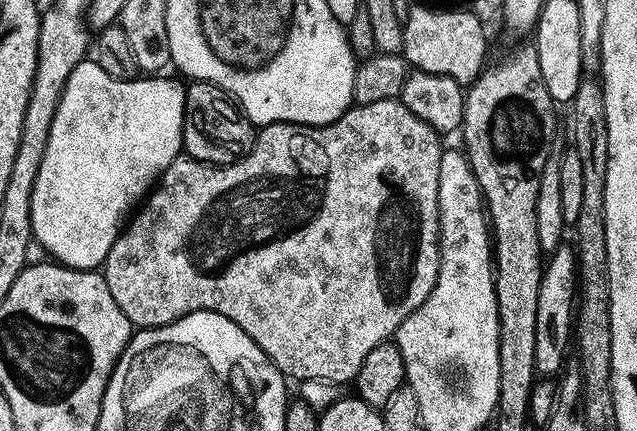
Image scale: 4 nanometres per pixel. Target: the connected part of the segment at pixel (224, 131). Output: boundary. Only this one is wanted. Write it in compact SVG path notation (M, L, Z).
M201 81L191 82L186 87L186 125L182 129L182 145L190 159L198 159L204 165L234 163L241 155L249 156L255 144L255 124L231 102L227 92Z

